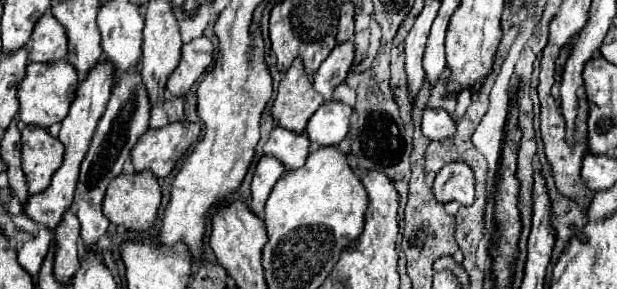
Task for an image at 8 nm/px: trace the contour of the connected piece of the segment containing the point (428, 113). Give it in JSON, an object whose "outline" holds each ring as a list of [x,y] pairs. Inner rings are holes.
{"outline":[[[425,109],[423,113],[423,135],[431,141],[447,141],[455,135],[455,121],[445,109]]]}

